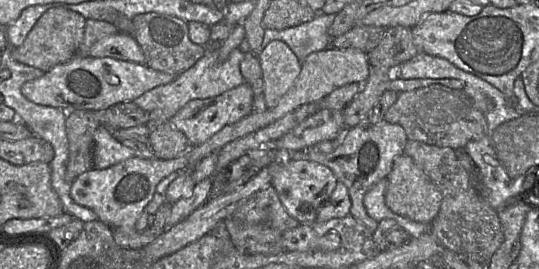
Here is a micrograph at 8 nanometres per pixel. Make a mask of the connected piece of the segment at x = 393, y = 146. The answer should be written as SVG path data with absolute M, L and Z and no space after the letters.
M366 118L358 125L345 130L339 145L333 152L323 153L315 146L310 146L303 150L303 159L325 165L331 169L337 180L348 189L351 201L349 214L371 232L374 232L378 222L367 214L363 204L364 195L375 183L389 174L393 160L403 154L407 140L406 132L402 126L391 124L385 120L372 124Z

